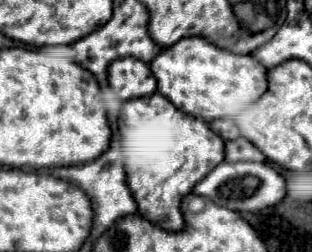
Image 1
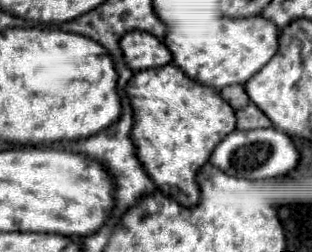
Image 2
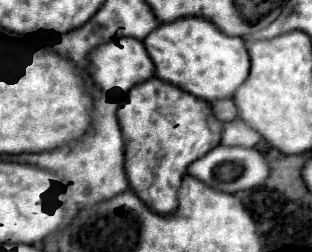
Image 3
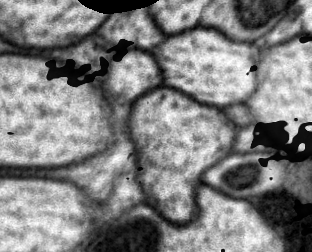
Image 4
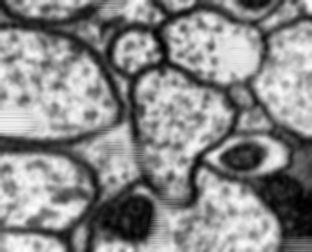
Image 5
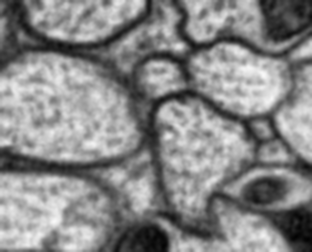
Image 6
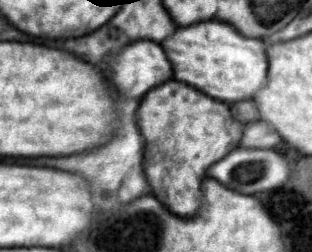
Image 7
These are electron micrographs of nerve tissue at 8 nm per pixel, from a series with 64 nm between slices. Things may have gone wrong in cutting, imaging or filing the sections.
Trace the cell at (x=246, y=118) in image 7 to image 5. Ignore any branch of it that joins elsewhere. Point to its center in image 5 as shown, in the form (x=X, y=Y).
(x=242, y=96)

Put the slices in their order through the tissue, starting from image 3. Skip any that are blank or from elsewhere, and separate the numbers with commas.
3, 7, 4, 5, 6, 1, 2

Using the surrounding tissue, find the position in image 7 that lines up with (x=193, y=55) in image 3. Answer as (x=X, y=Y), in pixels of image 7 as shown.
(x=210, y=57)

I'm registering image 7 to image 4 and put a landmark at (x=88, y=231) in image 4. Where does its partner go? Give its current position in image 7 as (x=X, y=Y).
(x=96, y=222)

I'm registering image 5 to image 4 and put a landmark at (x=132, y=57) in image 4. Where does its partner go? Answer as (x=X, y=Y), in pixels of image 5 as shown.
(x=131, y=34)

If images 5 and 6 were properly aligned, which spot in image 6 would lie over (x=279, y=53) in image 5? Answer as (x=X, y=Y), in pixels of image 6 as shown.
(x=298, y=88)

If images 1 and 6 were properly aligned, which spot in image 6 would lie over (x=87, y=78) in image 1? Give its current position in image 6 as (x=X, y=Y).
(x=122, y=79)

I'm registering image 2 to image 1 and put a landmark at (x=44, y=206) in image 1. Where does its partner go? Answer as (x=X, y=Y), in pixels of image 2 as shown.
(x=49, y=184)

